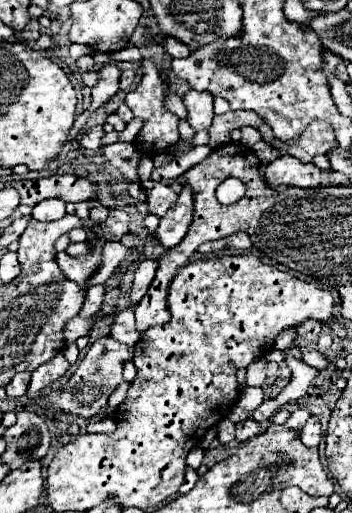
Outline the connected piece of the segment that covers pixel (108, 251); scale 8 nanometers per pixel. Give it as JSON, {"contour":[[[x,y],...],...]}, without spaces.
{"contour":[[[108,242],[102,248],[103,264],[101,268],[88,280],[87,286],[104,284],[115,272],[120,263],[129,254],[129,249],[120,242]]]}

